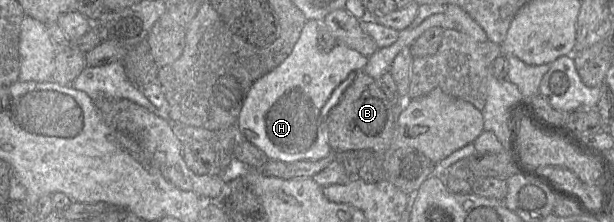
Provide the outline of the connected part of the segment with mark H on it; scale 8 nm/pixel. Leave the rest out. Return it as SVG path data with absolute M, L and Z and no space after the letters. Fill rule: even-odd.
M306 21L291 54L253 84L240 111L236 127L270 160L316 161L331 155L327 116L323 118L321 110L349 74L363 71L368 62L368 57L343 43L323 50L329 44L320 44L319 31L318 21Z

